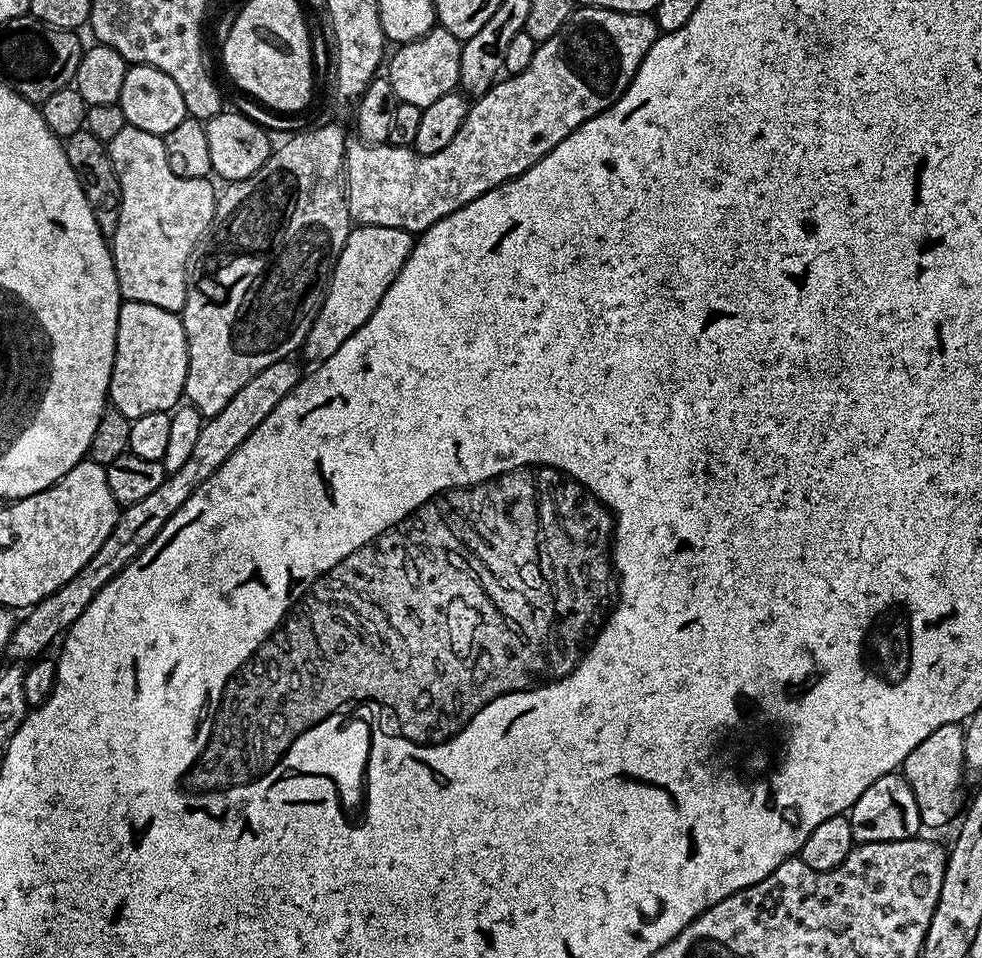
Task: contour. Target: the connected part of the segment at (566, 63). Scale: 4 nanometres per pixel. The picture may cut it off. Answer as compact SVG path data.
M577 7L554 38L537 43L534 58L530 58L526 70L493 84L486 95L469 107L458 134L454 134L450 146L438 154L421 156L411 147L399 148L390 143L366 144L359 138L349 139L344 153L344 175L348 212L353 221L357 225L394 226L419 234L434 226L434 222L454 214L454 210L474 202L474 198L521 176L547 152L554 150L562 138L599 112L606 111L623 94L642 58L646 58L650 46L654 46L657 35L656 21L651 15Z

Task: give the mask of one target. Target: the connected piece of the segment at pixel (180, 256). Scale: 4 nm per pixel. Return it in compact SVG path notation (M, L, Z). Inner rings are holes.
M124 127L107 143L122 190L118 230L110 237L112 261L118 278L120 295L124 300L146 302L167 312L183 313L188 289L188 260L197 244L212 225L218 199L218 188L208 178L178 178L166 162L163 136L146 134L146 130Z

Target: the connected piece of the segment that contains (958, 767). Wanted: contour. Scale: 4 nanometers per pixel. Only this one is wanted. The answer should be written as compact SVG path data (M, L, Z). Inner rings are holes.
M960 724L938 726L930 738L918 742L918 746L910 750L903 762L902 774L908 779L910 790L914 790L914 802L918 802L920 823L925 829L944 828L952 819L955 821L965 799L963 727Z

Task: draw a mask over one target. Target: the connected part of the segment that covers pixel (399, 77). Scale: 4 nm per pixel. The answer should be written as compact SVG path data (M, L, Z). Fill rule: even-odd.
M433 26L427 34L414 42L399 45L395 49L396 53L393 56L391 53L386 64L386 79L390 82L390 86L394 86L397 101L401 104L413 104L422 110L426 106L430 106L430 102L438 102L438 98L442 98L442 94L457 91L460 82L461 47L462 41L454 38L454 34L450 34L450 30L439 26Z

